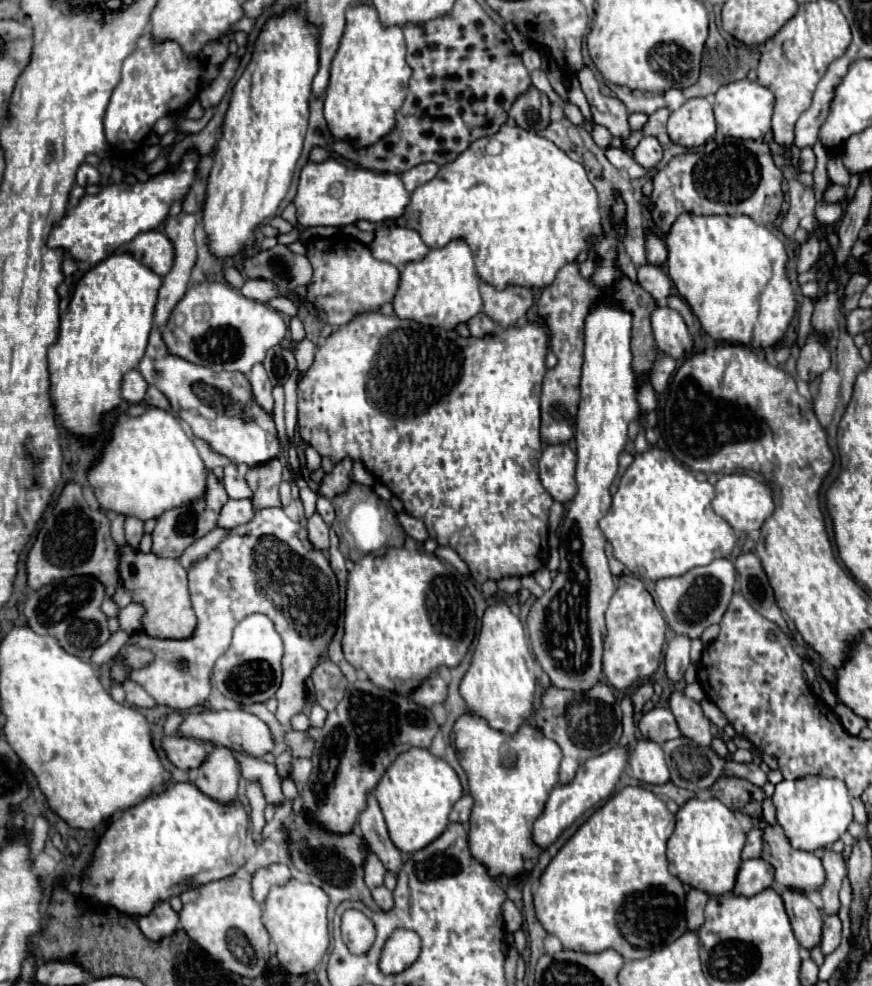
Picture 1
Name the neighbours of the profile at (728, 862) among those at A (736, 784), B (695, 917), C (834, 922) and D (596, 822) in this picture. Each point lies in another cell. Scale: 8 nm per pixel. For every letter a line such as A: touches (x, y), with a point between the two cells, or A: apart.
A: touches (727, 805)
B: touches (702, 890)
C: apart
D: touches (666, 855)

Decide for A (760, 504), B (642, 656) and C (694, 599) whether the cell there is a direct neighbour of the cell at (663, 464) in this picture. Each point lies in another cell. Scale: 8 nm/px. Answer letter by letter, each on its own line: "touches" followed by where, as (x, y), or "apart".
A: touches (719, 515)
B: touches (638, 577)
C: touches (691, 569)

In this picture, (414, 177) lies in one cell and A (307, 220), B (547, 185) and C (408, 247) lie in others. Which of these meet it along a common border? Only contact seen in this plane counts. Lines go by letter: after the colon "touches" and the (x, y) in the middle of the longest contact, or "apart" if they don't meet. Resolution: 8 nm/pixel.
A: touches (403, 184)
B: touches (426, 181)
C: apart

